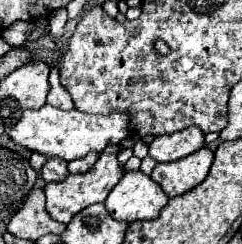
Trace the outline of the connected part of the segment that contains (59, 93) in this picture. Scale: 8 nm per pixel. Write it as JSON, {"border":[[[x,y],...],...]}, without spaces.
{"border":[[[53,67],[49,74],[50,91],[47,95],[47,104],[69,111],[74,108],[69,93],[64,89],[59,80],[59,71]]]}

